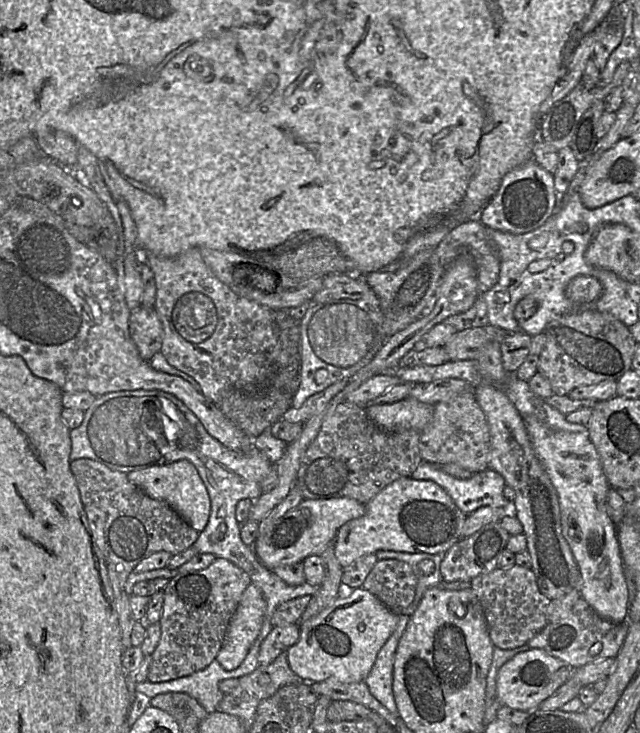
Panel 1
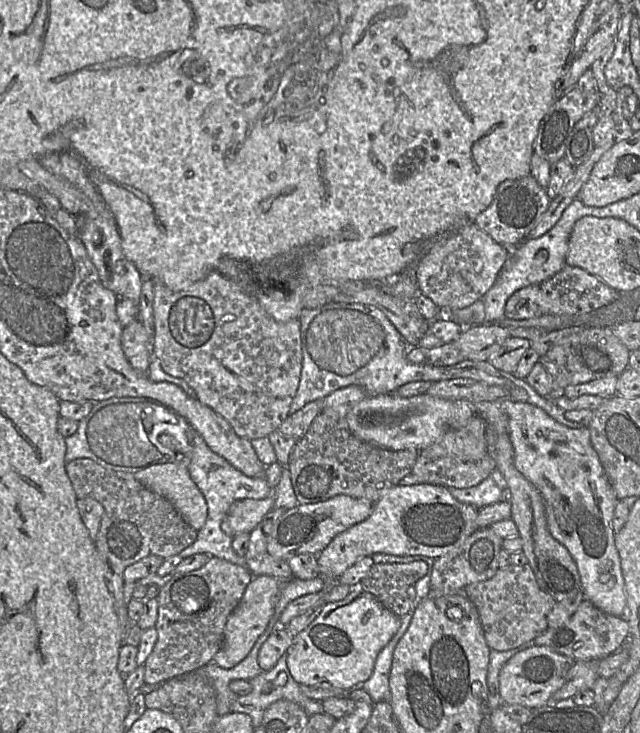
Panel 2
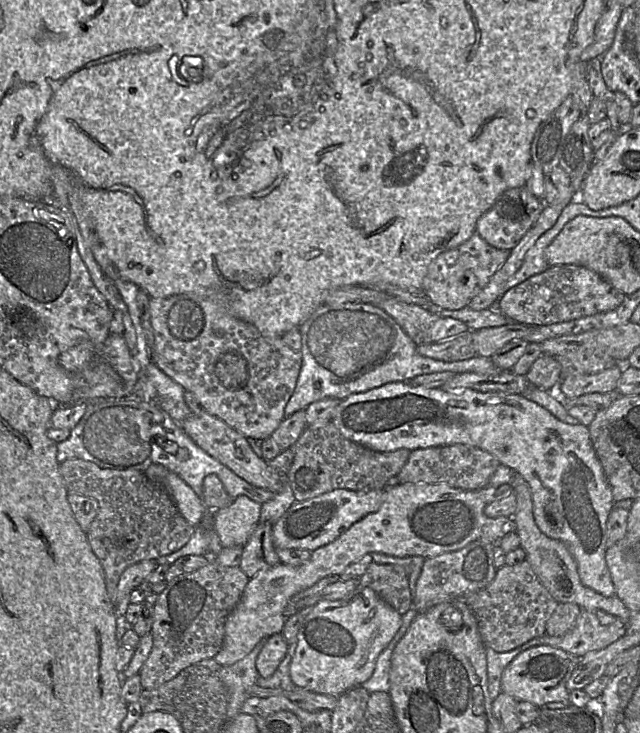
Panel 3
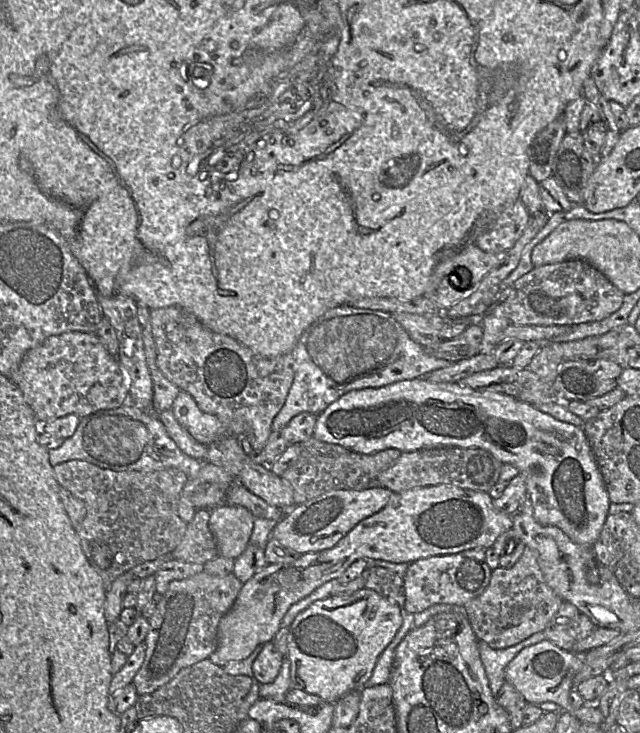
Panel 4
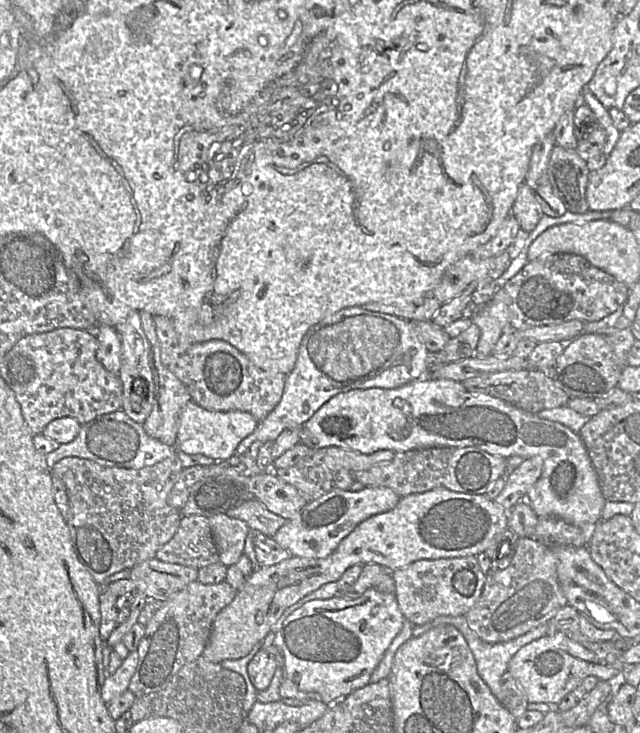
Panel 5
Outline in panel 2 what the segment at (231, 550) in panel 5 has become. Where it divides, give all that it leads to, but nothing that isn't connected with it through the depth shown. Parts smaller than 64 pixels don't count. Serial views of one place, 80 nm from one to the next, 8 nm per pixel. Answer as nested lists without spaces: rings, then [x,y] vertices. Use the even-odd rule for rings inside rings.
[[[273,493],[264,499],[236,501],[231,505],[221,528],[231,537],[243,532],[250,533],[273,508]]]

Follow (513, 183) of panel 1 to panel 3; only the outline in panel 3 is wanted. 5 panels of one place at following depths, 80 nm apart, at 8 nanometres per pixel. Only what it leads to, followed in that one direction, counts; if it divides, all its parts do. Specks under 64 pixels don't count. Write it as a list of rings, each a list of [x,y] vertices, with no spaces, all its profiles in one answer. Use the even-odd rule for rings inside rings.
[[[526,186],[508,189],[504,191],[494,205],[478,219],[475,233],[494,248],[510,251],[518,244],[538,219],[544,205],[543,201],[535,197]]]

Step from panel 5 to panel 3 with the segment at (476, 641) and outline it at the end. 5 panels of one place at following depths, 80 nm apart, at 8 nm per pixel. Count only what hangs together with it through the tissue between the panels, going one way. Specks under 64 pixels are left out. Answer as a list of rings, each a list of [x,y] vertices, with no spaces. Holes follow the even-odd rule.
[[[540,637],[533,638],[523,645],[506,652],[496,652],[486,647],[488,691],[492,700],[496,699],[501,691],[501,678],[505,667],[522,651],[542,645]]]

